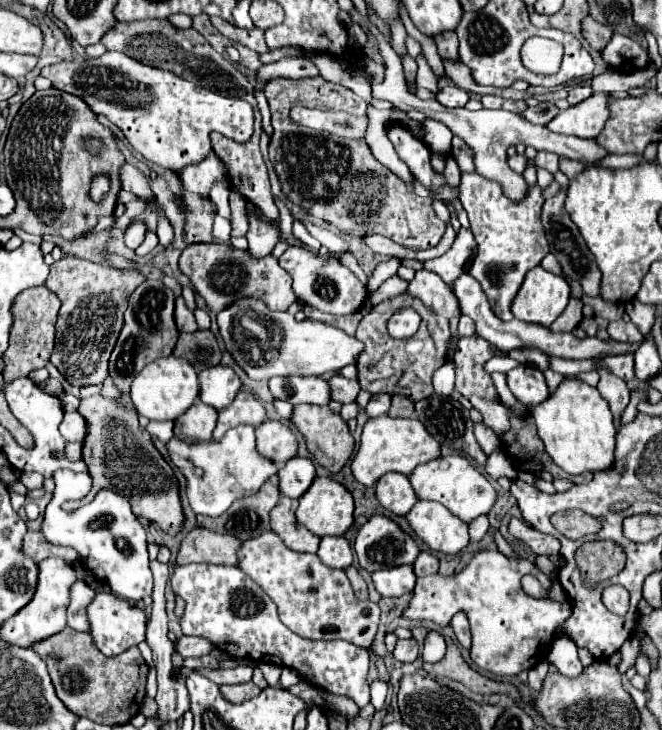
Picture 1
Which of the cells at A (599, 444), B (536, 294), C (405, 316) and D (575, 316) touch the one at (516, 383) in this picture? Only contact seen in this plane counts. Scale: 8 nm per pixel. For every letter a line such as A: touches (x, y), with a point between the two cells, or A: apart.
A: touches (540, 402)
B: apart
C: apart
D: apart

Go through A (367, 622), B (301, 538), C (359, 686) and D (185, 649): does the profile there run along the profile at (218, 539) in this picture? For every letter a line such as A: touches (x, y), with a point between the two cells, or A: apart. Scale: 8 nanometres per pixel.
A: touches (237, 554)
B: apart
C: touches (207, 563)
D: apart

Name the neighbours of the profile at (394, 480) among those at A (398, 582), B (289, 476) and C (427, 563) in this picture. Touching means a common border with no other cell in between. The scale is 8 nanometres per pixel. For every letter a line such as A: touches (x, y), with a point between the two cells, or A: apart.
A: apart
B: apart
C: apart

